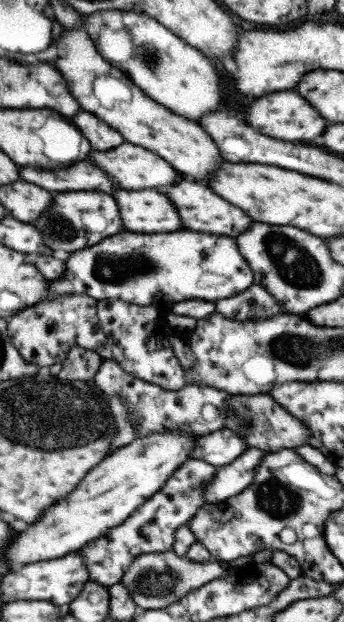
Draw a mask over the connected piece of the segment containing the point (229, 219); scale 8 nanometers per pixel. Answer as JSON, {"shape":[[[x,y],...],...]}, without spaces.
{"shape":[[[184,177],[167,186],[166,189],[161,189],[162,192],[166,191],[164,194],[170,199],[170,203],[174,203],[174,209],[182,222],[181,229],[235,238],[250,225],[250,217],[238,211],[238,207],[226,203],[224,199],[218,199],[218,195],[214,195],[208,187],[188,183],[182,179]]]}

